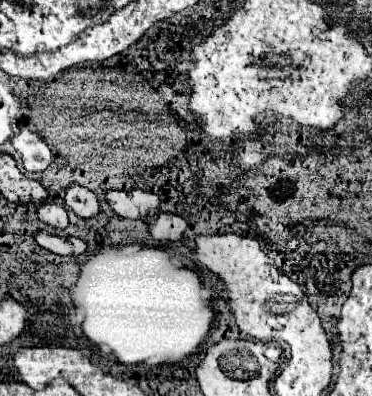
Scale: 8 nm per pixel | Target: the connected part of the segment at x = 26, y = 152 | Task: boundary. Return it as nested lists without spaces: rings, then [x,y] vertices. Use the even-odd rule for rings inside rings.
[[[26,127],[18,133],[18,153],[22,157],[22,167],[28,171],[46,171],[54,157],[44,139]]]

